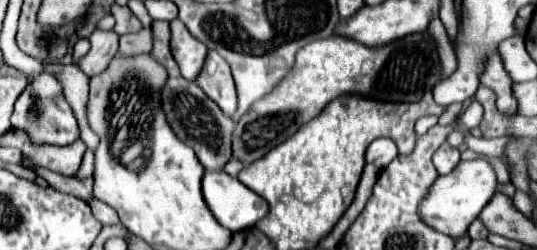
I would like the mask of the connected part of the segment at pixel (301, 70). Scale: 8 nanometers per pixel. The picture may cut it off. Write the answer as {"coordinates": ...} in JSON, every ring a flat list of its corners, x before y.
{"coordinates":[[428,31,412,33,412,35,406,35,402,39,390,41,380,47,366,47,342,35,332,35,328,39,312,41,310,45,302,47,296,53,294,69,276,85,276,89,264,99,256,101,252,109,238,121,234,129,234,137,232,137,232,153,242,163,254,163,256,159,264,157,276,145,290,139,302,125,318,117,324,111,324,107,338,97,360,95,360,97,384,101,384,103,416,103,422,99,422,93,434,89,440,77,442,77,442,65,440,65,440,57,436,51,436,41]]}

